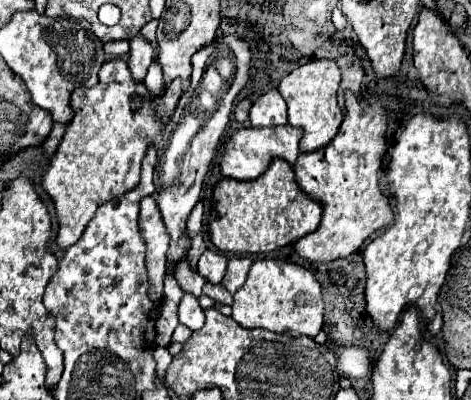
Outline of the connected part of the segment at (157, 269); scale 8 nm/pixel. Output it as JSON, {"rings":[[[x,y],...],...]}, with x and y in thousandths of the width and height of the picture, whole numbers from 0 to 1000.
{"rings":[[[321,490],[299,500],[295,575],[304,580],[304,600],[312,610],[312,690],[321,700],[321,745],[338,755],[346,745],[350,630],[359,610],[359,585],[346,570],[338,520]]]}

